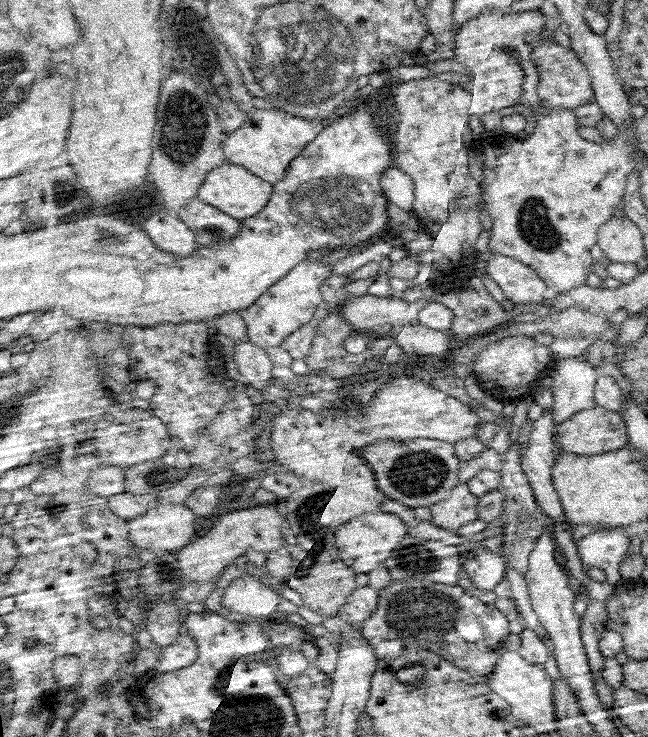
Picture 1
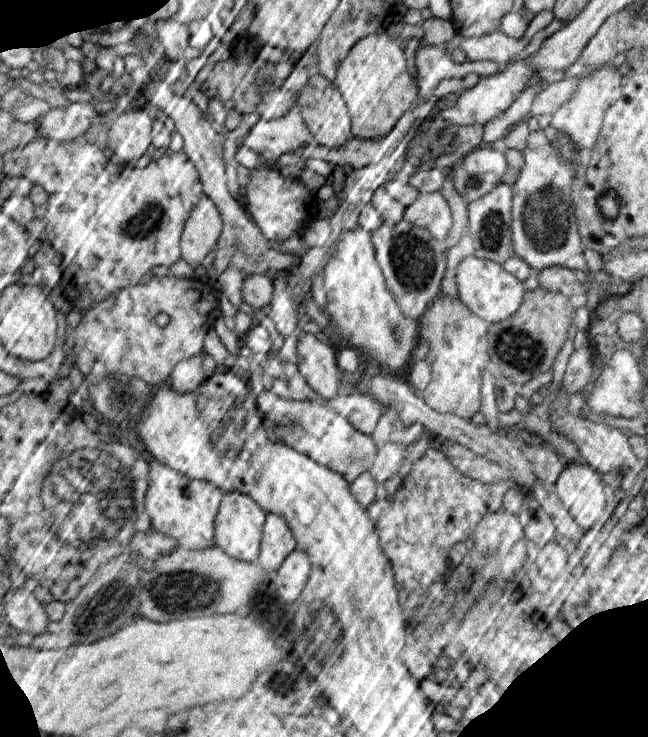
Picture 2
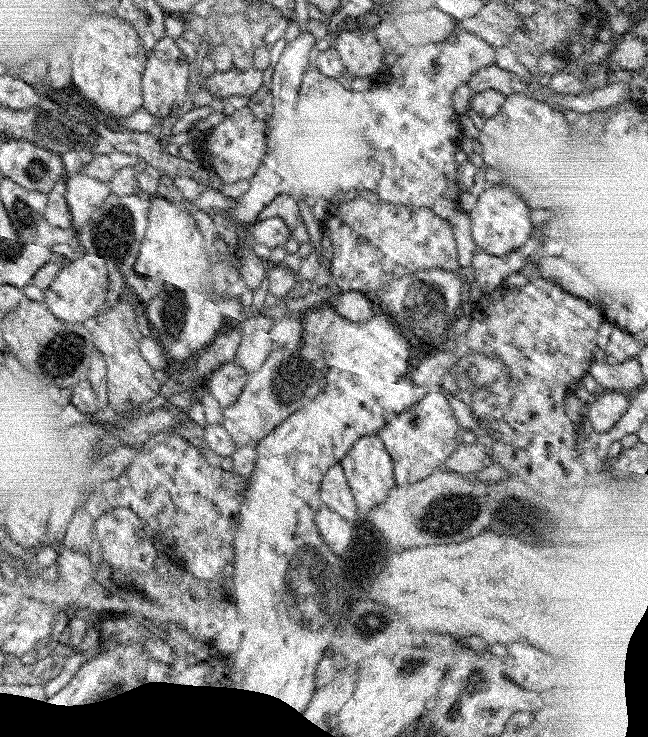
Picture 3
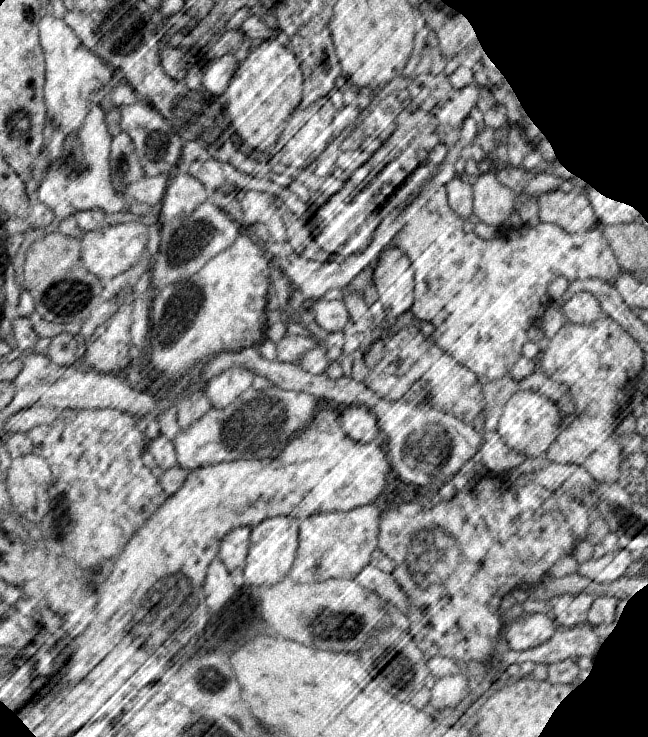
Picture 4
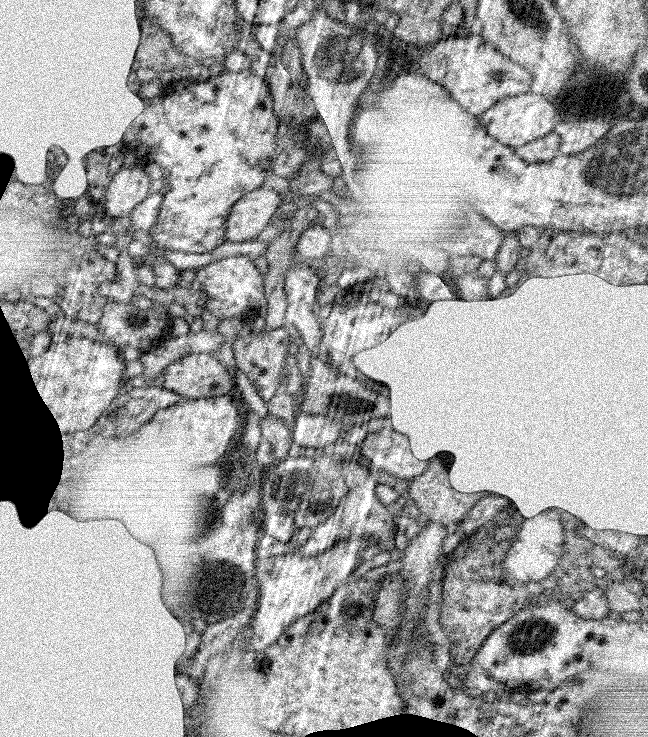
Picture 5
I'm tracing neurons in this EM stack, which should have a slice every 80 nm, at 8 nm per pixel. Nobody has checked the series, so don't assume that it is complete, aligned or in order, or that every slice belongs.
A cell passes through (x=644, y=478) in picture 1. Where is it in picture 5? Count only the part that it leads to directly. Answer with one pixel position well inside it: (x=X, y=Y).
(x=196, y=433)

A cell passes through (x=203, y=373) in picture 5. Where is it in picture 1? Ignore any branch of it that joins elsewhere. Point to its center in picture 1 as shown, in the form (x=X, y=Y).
(x=593, y=432)

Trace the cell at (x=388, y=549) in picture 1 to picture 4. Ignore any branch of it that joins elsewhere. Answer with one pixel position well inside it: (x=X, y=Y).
(x=110, y=251)

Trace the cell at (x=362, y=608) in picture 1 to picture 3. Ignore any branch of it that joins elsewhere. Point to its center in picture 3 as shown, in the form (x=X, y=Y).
(x=0, y=299)

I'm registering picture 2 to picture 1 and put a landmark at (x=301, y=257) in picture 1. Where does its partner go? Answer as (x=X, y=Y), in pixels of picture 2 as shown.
(x=281, y=437)

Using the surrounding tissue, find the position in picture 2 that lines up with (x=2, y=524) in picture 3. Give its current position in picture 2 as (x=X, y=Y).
(x=611, y=505)

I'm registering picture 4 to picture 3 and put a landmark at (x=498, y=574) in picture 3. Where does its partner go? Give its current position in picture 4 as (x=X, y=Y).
(x=339, y=696)

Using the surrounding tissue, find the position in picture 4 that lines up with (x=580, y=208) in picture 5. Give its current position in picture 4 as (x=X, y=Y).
(x=161, y=548)

